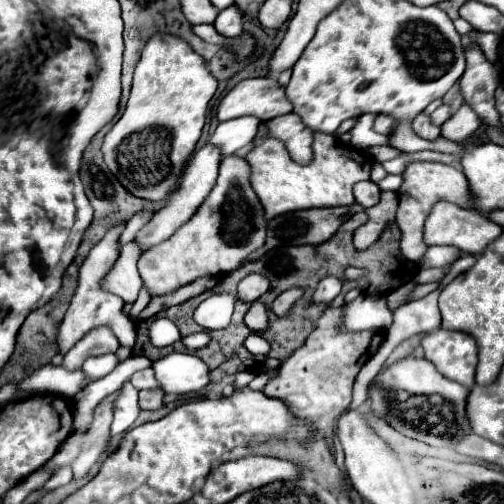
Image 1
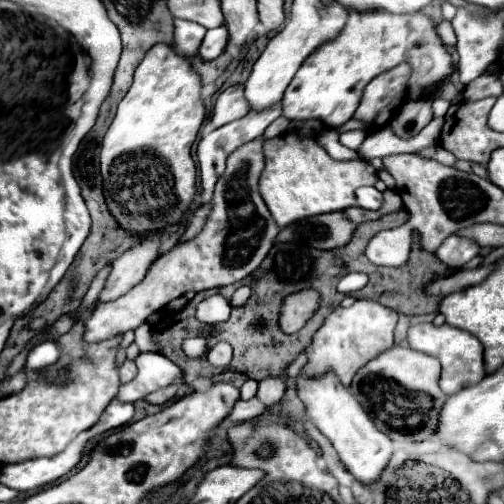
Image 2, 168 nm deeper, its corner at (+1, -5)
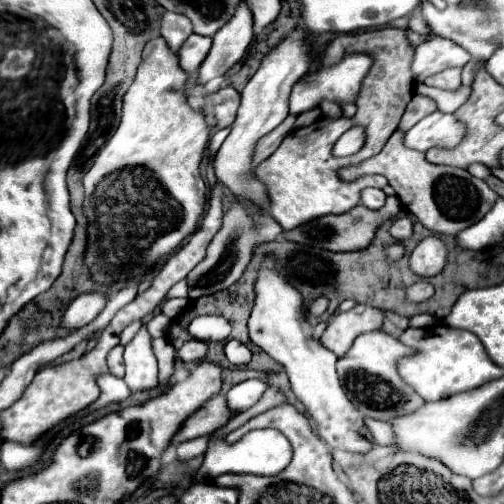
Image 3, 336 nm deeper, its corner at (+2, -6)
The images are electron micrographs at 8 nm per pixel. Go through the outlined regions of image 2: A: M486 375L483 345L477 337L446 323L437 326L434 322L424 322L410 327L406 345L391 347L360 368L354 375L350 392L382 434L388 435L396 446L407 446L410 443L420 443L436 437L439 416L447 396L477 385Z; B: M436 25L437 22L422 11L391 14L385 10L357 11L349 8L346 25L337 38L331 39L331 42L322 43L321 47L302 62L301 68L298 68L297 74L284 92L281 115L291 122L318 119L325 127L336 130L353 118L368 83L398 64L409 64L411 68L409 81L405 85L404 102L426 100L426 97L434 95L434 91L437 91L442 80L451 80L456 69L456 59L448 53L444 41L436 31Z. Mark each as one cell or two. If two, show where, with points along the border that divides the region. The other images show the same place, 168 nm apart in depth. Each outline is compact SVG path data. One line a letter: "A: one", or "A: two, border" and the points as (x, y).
A: two, border (406, 345), (430, 354), (438, 360), (438, 386), (446, 396)
B: one

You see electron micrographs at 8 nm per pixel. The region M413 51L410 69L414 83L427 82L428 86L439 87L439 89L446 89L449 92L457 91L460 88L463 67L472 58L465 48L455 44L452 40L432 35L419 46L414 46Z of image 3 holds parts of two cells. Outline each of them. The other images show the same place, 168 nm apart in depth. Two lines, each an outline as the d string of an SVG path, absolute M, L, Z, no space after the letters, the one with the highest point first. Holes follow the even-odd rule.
M435 35L414 46L413 51L410 69L414 83L427 82L428 76L449 67L465 67L472 58L465 48Z
M449 67L442 72L428 76L427 84L431 87L439 87L449 92L457 91L462 85L463 67Z

